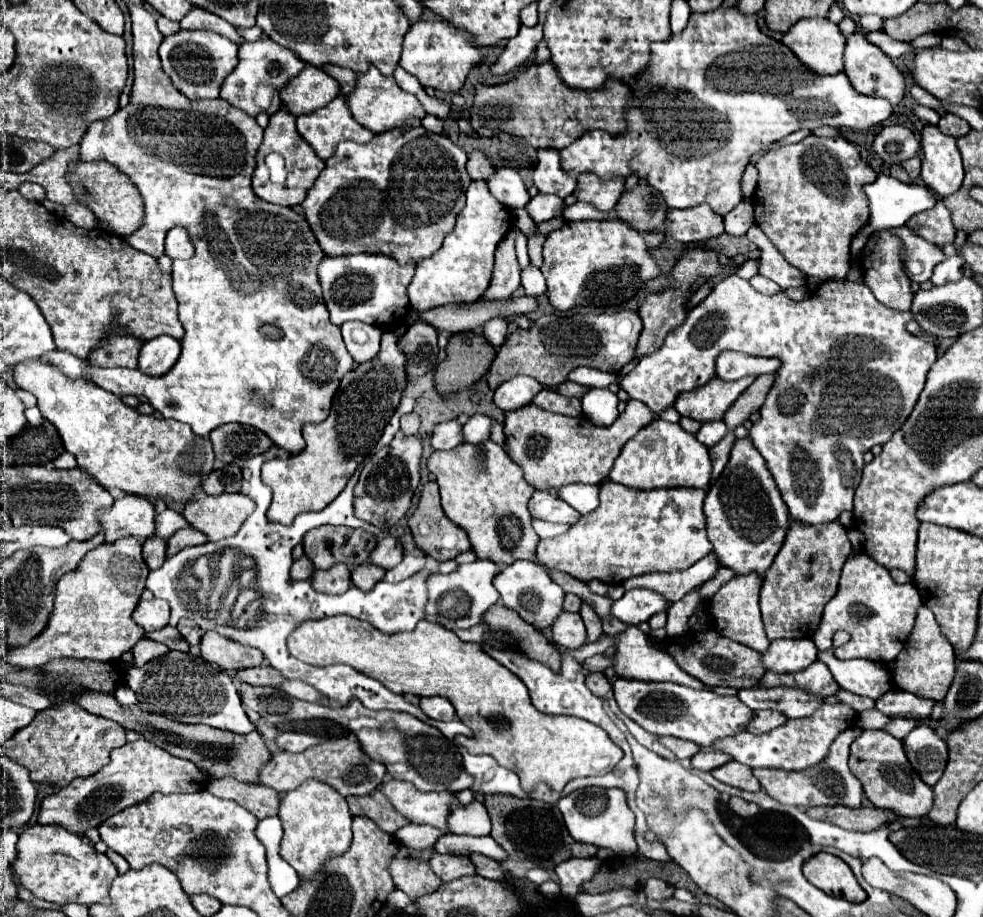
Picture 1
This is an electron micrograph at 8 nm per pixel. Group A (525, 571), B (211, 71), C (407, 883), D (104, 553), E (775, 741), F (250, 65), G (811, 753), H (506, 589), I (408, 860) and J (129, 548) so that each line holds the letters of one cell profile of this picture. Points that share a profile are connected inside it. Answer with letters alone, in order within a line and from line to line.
A H
B
C I
D J
E G
F

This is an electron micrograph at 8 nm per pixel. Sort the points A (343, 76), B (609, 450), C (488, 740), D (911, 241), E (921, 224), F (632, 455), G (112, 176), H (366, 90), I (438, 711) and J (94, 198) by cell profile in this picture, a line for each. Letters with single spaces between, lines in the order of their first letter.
A
B
C
D
E
F
G J
H
I

